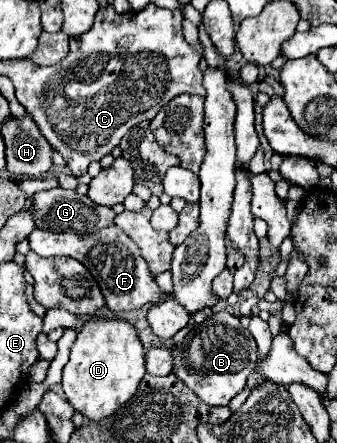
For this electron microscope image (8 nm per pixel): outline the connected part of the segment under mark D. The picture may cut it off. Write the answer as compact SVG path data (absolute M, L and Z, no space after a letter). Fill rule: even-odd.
M92 317L78 333L70 349L70 361L62 373L62 387L76 413L100 421L118 411L136 391L144 377L144 347L136 329L122 319Z

